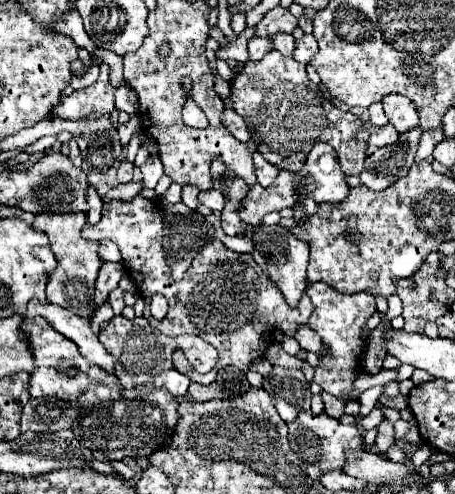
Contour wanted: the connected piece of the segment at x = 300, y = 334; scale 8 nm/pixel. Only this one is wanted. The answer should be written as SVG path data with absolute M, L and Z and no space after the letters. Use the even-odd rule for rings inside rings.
M301 326L295 332L295 338L297 338L297 342L301 344L303 350L309 350L309 352L315 352L315 354L325 354L327 352L327 346L321 342L321 338L309 326Z

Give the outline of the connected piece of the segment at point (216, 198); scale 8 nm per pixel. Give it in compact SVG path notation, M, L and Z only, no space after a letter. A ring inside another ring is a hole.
M207 190L207 192L199 192L199 202L205 204L209 210L213 212L221 212L225 206L225 198L219 190Z

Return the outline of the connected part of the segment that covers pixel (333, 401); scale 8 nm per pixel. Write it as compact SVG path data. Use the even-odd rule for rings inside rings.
M323 392L321 396L323 396L323 402L325 402L325 412L327 412L329 416L333 416L333 418L343 416L343 412L345 412L345 404L347 404L345 398L337 398L337 396L329 394L329 392Z

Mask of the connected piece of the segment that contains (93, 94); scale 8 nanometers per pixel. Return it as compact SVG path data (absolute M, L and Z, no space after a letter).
M101 62L99 66L101 66L101 72L99 72L97 82L89 86L87 90L75 90L71 96L63 96L61 102L53 110L53 116L79 120L79 118L85 118L91 110L113 112L115 88L109 84L109 66L105 62Z

